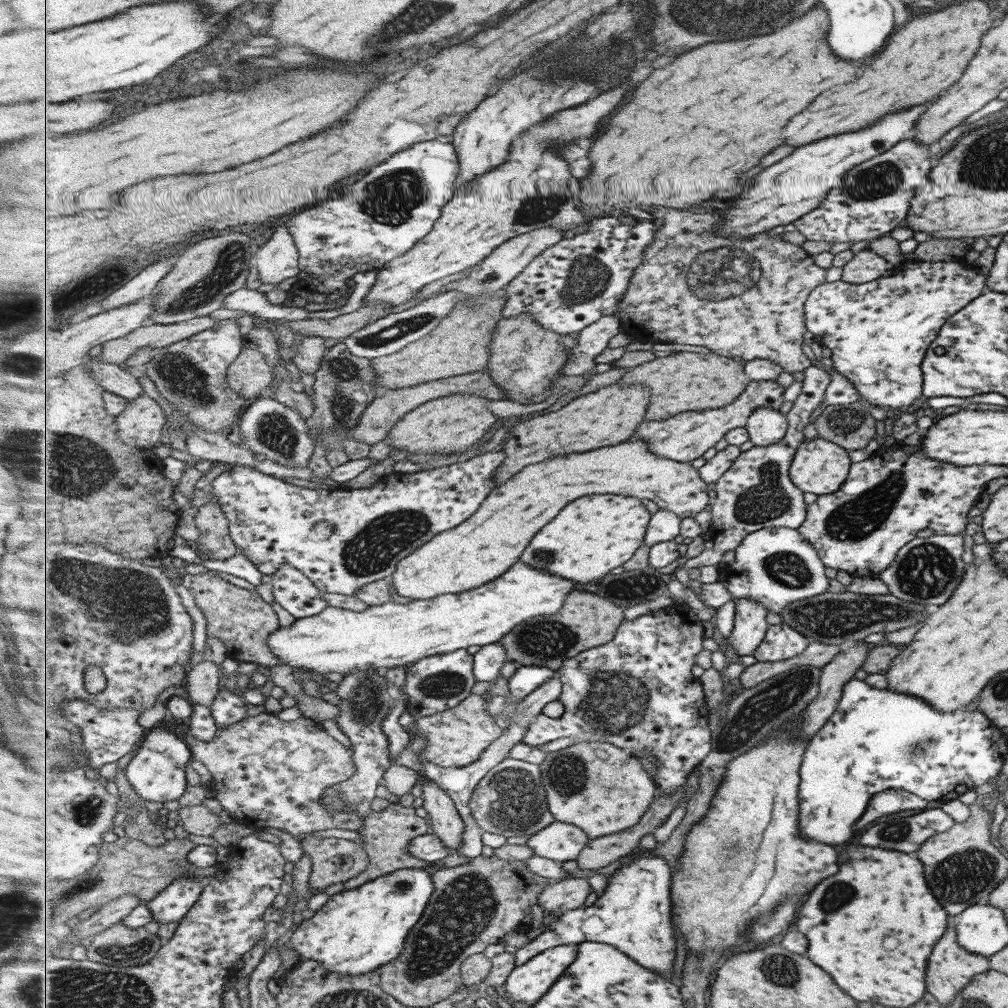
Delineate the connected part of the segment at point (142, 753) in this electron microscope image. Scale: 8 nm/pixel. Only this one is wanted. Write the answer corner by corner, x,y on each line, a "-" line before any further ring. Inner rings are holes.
157,724
149,729
145,739
141,741
141,748
127,765
125,775
134,792
143,801
164,803
174,800
178,802
187,792
187,786
190,785
185,770
190,766
193,758
194,752
190,750
185,740
180,740
167,727

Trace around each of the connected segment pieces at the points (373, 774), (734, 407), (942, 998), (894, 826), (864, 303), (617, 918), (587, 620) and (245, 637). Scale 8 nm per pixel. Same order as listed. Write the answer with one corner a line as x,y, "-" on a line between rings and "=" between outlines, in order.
357,670
349,676
343,674
343,680
337,683
335,694
339,696
341,714
335,718
335,723
341,731
349,738
353,746
355,762
357,762
357,773
348,781
343,781
334,787
325,789
322,802
329,813
353,814
360,818
367,817
371,811
371,804
377,796
377,786
382,784
385,772
391,764
391,748
389,738
383,732
383,721
391,712
391,696
388,686
390,684
385,676
379,674
379,670
=
751,381
750,386
743,392
742,397
740,397
738,401
732,402
731,404
719,409
715,408
701,411
689,410
689,412
677,414
677,416
667,418
667,420
657,420
657,422
651,420
651,422
643,422
643,426
639,426
639,430
635,432
635,438
631,438
629,442
645,440
645,442
649,444
649,450
652,454
669,458
676,462
691,463
693,460
701,458
709,448
717,446
717,442
721,442
731,430
746,427
751,414
754,414
755,410
759,408
775,408
775,410
779,410
779,408
785,404
783,394
785,394
785,388
779,386
775,381
=
950,917
947,920
947,931
939,938
939,944
935,944
931,958
927,962
927,974
925,974
925,984
927,984
927,992
941,1004
941,1006
949,1006
953,1002
953,998
961,992
967,982
974,977
975,974
985,972
988,968
985,956
967,952
961,949
955,941
955,918
=
939,806
928,807
919,814
889,818
871,826
859,836
859,844
913,855
923,842
946,832
954,823
=
921,260
904,261
901,265
894,269
894,273
890,276
879,277
877,280
871,282
863,282
863,284
855,284
848,282
841,282
841,279
837,279
835,282
828,282
817,285
806,298
804,303
804,309
806,310
806,328
807,332
813,335
814,340
823,342
823,348
828,348
831,351
831,369
835,372
839,372
843,379
846,379
857,392
859,400
864,401
871,406
887,406
889,410
905,410
907,406
911,406
915,400
922,396
922,374
920,369
920,363
923,356
927,351
928,345
935,339
938,331
941,329
943,323
952,314
955,314
959,309
963,308
967,303
971,302
971,299
979,296
985,288
985,279
987,276
975,272
972,264
966,264
963,261
955,262
925,262
=
641,849
638,851
639,856
631,856
631,858
635,858
632,862
622,866
615,874
607,878
607,886
603,890
603,894
597,898
593,905
579,907
559,915
555,922
551,922
547,926
547,930
543,934
537,936
523,948
518,949
515,952
517,966
523,966
527,961
537,957
538,954
547,949
590,941
615,946
641,966
645,966
655,973
660,973
663,978
671,978
671,974
675,970
673,964
677,958
677,940
675,940
675,932
673,932
673,903
671,898
673,873
664,858
655,855
641,856
=
577,590
567,596
559,614
531,618
517,625
502,638
501,644
505,646
509,660
521,667
547,666
551,670
559,671
565,660
613,641
623,621
625,616
621,606
603,596
=
215,573
186,574
181,579
206,618
208,636
224,644
228,659
265,666
281,664
277,654
273,654
273,648
267,644
269,635
280,627
277,612
271,603
265,602
257,592
239,588

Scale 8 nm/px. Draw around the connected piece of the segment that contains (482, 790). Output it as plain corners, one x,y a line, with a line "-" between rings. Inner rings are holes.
511,757
492,768
481,780
473,792
470,806
472,816
483,831
505,838
533,836
556,821
550,812
541,765

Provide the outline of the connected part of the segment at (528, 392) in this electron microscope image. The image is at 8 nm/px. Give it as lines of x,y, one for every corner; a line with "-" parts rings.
519,314
519,317
507,319
503,317
498,322
490,342
491,359
488,373
493,376
494,384
509,401
531,404
535,396
543,394
552,386
553,378
561,372
569,354
562,346
564,336
543,329
531,314

